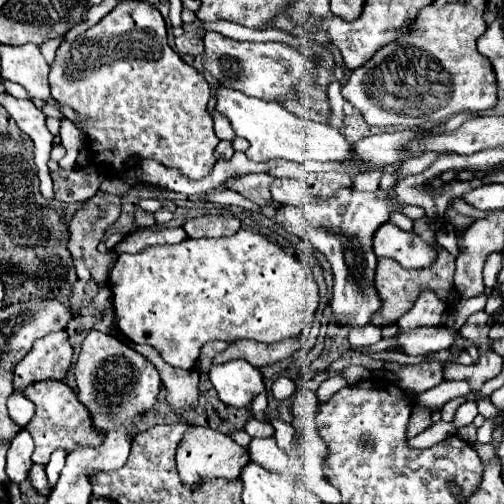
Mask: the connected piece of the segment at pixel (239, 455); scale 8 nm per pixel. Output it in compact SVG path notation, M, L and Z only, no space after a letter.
M193 428L183 436L177 448L177 468L179 476L187 486L193 486L199 478L227 478L233 480L239 476L241 468L249 462L249 452L233 442L227 434L221 434L211 428Z

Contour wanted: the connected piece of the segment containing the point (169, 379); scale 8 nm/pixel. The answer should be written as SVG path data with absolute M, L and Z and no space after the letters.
M111 332L119 342L127 344L129 348L141 352L147 360L151 360L159 374L161 374L161 382L167 388L167 402L171 404L171 408L175 412L181 410L189 410L195 406L197 398L199 398L199 372L197 370L183 370L183 368L175 368L171 364L167 364L165 360L161 360L161 354L147 344L135 344L127 338L123 338L117 332Z

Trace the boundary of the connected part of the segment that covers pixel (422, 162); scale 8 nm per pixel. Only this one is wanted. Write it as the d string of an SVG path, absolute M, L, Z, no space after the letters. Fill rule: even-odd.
M425 152L423 156L417 156L417 158L409 158L405 160L399 170L397 170L397 176L403 178L403 176L413 176L413 174L419 174L423 172L425 168L431 166L431 162L435 162L439 156L453 156L455 152Z

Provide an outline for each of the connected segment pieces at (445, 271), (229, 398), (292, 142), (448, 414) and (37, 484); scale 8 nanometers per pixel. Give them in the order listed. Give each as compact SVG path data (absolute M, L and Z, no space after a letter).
M441 246L437 248L435 262L427 268L403 268L397 260L379 258L375 286L383 300L383 308L379 310L379 316L375 316L375 326L387 326L391 322L397 322L397 316L401 318L403 314L407 314L423 290L431 290L443 302L447 302L449 290L453 290L453 276L455 276L455 256L449 254L447 250L443 250Z
M243 360L213 364L209 370L209 378L219 394L219 400L227 406L249 408L253 398L265 392L261 372Z
M215 86L213 94L217 102L217 112L221 112L233 126L235 134L249 140L251 146L247 148L247 158L253 162L273 160L273 158L285 158L293 162L349 162L349 142L343 134L339 134L335 128L311 120L303 120L297 114L285 110L277 102L265 102L261 98L251 98L243 92Z
M453 398L453 400L449 400L449 402L441 408L441 420L443 420L443 422L451 422L455 410L459 408L459 404L461 404L463 400L465 400L465 398Z
M35 464L29 472L29 478L31 478L31 484L37 492L43 492L45 496L47 496L47 492L51 492L51 486L47 482L47 472L45 472L43 464Z

